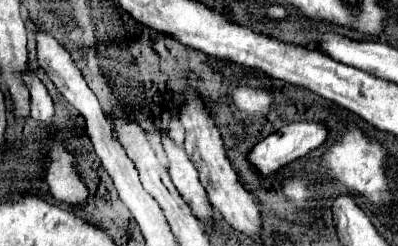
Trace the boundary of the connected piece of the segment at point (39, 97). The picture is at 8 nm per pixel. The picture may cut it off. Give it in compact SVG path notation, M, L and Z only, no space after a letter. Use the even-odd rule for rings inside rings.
M26 74L24 80L26 80L26 84L30 88L30 96L32 96L32 118L36 122L48 122L50 124L54 120L54 102L52 102L50 94L46 92L44 84L38 78Z

